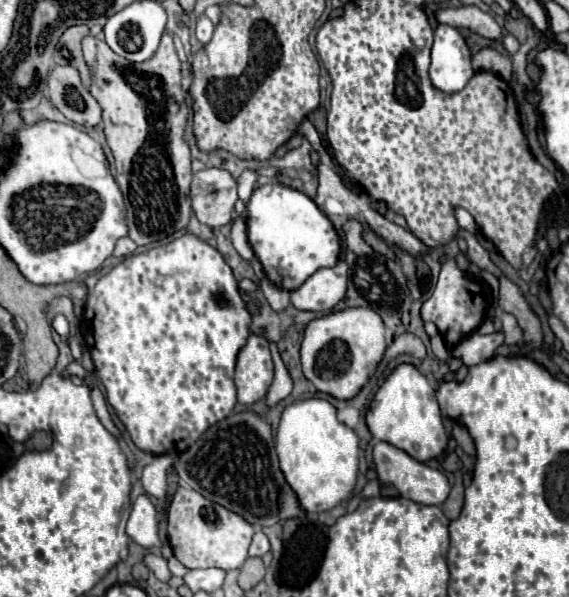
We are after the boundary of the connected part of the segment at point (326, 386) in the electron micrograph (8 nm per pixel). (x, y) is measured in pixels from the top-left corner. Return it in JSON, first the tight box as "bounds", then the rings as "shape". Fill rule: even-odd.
{"bounds":[300,307,386,401],"shape":[[[352,307],[308,323],[302,339],[300,361],[304,377],[318,391],[332,395],[334,399],[348,401],[354,399],[360,393],[360,389],[368,383],[368,379],[374,375],[378,363],[384,357],[384,351],[386,339],[380,315],[376,315],[376,311],[372,309]]]}

